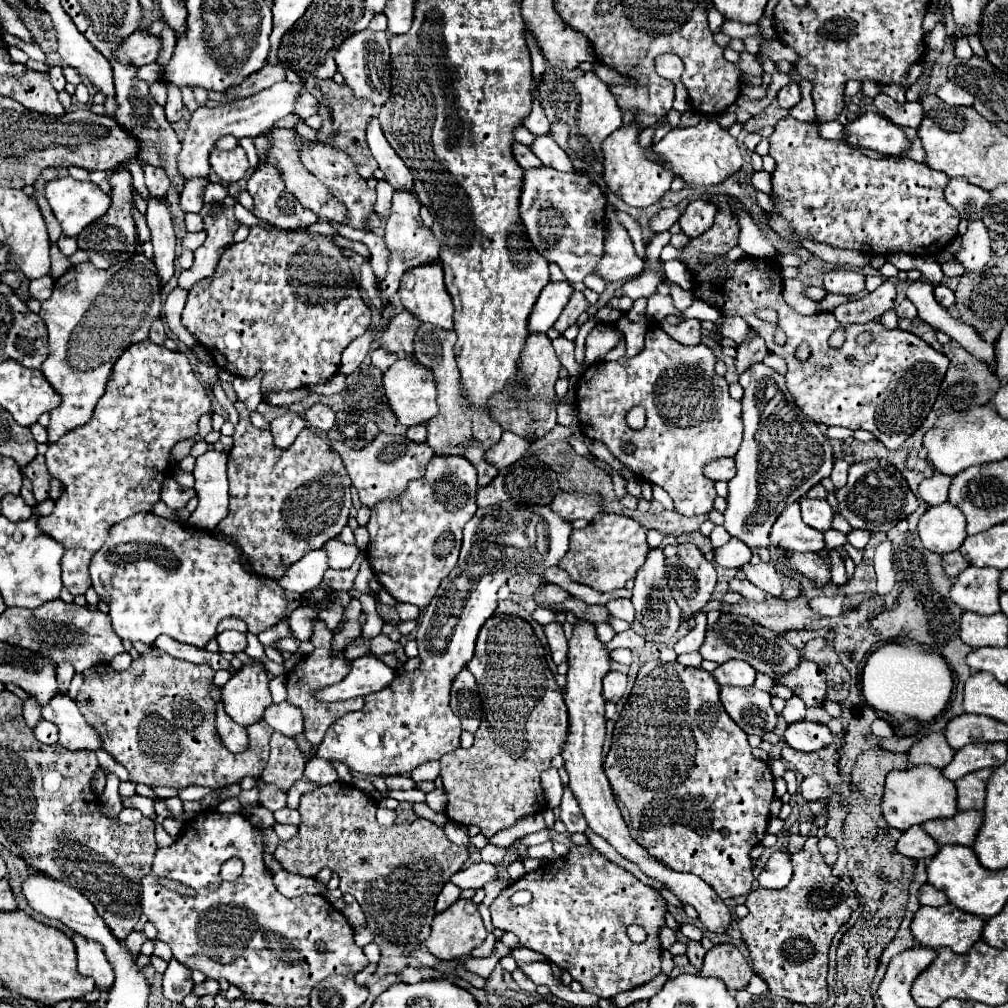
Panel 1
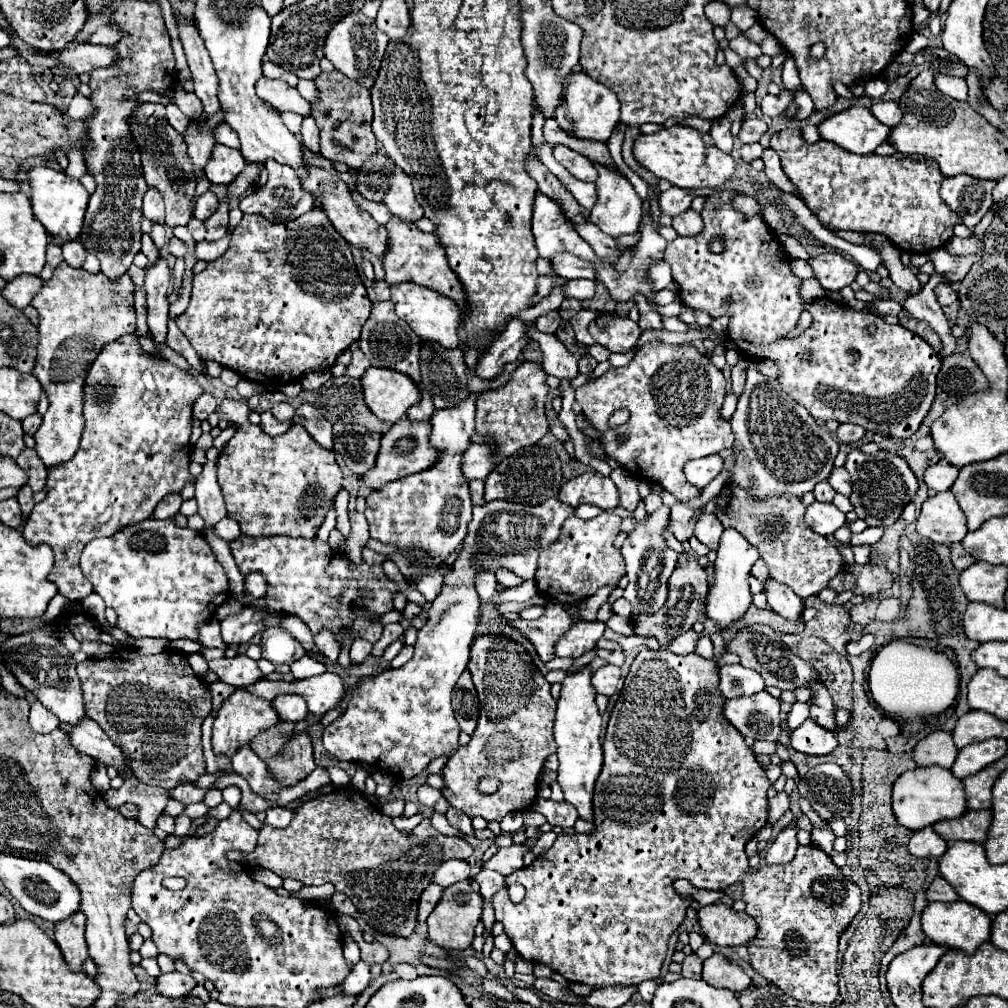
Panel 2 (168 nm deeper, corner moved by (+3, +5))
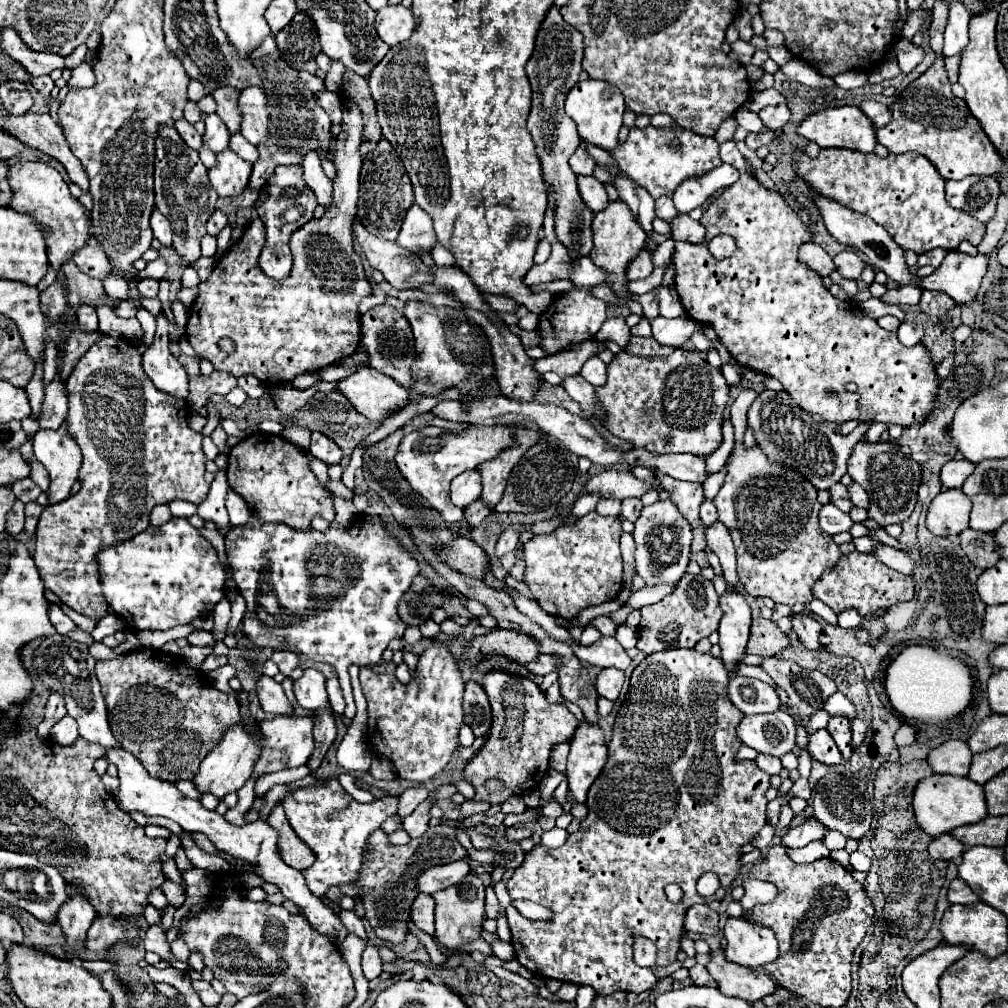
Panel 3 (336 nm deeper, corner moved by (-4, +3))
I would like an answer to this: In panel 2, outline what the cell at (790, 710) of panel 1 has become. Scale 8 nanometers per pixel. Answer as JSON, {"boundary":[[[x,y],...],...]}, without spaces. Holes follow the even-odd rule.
{"boundary":[[[795,702],[791,712],[789,712],[789,718],[787,718],[787,724],[791,730],[795,730],[797,726],[801,726],[805,720],[809,718],[809,704],[801,704],[801,702]]]}

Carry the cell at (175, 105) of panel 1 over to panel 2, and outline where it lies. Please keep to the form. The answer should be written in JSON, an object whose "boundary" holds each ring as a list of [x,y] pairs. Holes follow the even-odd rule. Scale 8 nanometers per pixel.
{"boundary":[[[167,104],[167,120],[169,120],[169,124],[179,132],[179,134],[183,134],[185,130],[187,130],[187,126],[189,126],[189,118],[185,118],[185,114],[177,108],[177,104]]]}

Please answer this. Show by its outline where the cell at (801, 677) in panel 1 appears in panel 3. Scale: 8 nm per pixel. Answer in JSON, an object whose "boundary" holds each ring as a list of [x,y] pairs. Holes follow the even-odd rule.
{"boundary":[[[830,716],[830,722],[828,722],[828,728],[830,736],[834,738],[834,742],[838,744],[840,752],[842,752],[842,758],[848,760],[850,754],[852,754],[852,742],[850,742],[850,720],[844,718],[844,716]]]}

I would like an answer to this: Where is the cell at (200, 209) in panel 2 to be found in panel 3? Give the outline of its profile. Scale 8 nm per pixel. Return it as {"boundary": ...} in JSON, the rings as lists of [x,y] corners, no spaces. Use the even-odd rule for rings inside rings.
{"boundary":[[[214,210],[214,212],[212,212],[212,216],[208,218],[206,230],[208,230],[208,234],[216,236],[216,234],[226,226],[226,224],[228,224],[228,216],[226,216],[222,210]]]}

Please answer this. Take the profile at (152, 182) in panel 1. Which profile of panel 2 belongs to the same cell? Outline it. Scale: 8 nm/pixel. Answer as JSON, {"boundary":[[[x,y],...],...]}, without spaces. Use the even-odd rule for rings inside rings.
{"boundary":[[[147,190],[147,194],[143,196],[143,208],[141,210],[149,222],[165,224],[165,208],[163,208],[161,194],[157,190]]]}

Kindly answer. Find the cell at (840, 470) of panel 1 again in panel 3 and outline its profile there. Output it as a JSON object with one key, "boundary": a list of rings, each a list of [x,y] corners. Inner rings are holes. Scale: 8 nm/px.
{"boundary":[[[850,484],[848,486],[848,494],[850,494],[850,500],[852,500],[852,504],[854,506],[858,506],[858,508],[866,508],[868,506],[868,494],[864,492],[864,488],[860,486],[860,484]]]}

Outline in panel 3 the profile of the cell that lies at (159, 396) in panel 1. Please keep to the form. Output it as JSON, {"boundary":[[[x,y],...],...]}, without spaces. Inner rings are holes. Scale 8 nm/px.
{"boundary":[[[112,336],[96,342],[74,368],[66,388],[70,402],[66,422],[84,456],[80,490],[64,502],[44,508],[36,528],[34,562],[44,586],[64,604],[80,614],[102,618],[108,614],[108,604],[100,588],[96,552],[140,534],[150,524],[150,512],[158,504],[178,498],[200,504],[208,494],[208,482],[204,480],[206,456],[202,452],[202,436],[188,426],[188,402],[152,386],[152,380],[142,370],[142,354],[134,342]]]}

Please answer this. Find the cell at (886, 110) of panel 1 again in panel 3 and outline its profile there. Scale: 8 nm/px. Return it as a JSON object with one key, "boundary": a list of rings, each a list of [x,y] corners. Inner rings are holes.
{"boundary":[[[866,100],[866,102],[860,104],[860,108],[862,108],[864,114],[868,114],[868,118],[872,120],[872,124],[874,124],[876,128],[888,126],[888,122],[892,120],[892,112],[890,112],[890,108],[888,108],[886,104],[882,104],[882,102]]]}

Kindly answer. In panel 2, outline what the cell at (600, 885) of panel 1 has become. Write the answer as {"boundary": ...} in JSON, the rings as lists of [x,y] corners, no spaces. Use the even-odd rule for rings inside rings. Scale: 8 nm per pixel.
{"boundary":[[[641,650],[637,658],[633,660],[629,674],[625,678],[625,686],[613,706],[605,740],[603,740],[603,752],[605,762],[601,768],[601,774],[595,782],[593,792],[593,818],[595,818],[595,830],[591,834],[565,834],[565,852],[561,856],[537,856],[537,860],[531,866],[519,868],[511,876],[505,878],[505,886],[493,896],[493,908],[495,918],[505,926],[507,936],[513,942],[513,948],[523,960],[539,962],[549,966],[553,972],[565,976],[569,982],[583,982],[593,988],[605,988],[605,986],[637,986],[645,980],[653,980],[659,976],[661,964],[665,960],[667,952],[667,940],[671,934],[679,928],[679,924],[685,918],[685,910],[693,902],[691,896],[677,894],[673,888],[673,882],[677,878],[689,880],[695,888],[701,890],[725,890],[727,886],[735,884],[747,870],[749,870],[749,858],[745,856],[745,844],[765,826],[767,822],[767,790],[771,782],[765,776],[763,766],[757,762],[751,748],[745,746],[743,736],[721,716],[721,708],[725,704],[725,696],[721,696],[717,688],[719,680],[719,666],[713,660],[707,660],[699,654],[673,654],[671,650]],[[511,882],[521,882],[525,886],[525,898],[521,904],[513,904],[507,896],[507,886]]]}

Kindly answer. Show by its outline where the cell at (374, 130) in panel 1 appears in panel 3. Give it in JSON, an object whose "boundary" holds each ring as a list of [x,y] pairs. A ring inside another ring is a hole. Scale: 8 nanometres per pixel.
{"boundary":[[[412,204],[408,208],[396,242],[414,254],[418,254],[420,250],[430,250],[436,244],[432,218],[418,204]]]}

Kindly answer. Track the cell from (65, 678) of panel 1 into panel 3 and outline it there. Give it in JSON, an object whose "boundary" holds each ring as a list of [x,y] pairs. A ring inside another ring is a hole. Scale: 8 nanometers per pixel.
{"boundary":[[[52,604],[52,608],[50,608],[50,620],[52,620],[52,626],[56,628],[56,632],[60,632],[60,634],[70,634],[70,632],[74,632],[78,626],[60,610],[60,606],[58,604]]]}

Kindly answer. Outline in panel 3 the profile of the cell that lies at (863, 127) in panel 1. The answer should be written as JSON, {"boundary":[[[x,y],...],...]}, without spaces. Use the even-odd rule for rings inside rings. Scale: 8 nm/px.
{"boundary":[[[840,106],[840,108],[816,112],[800,124],[798,134],[816,142],[820,148],[850,148],[850,150],[858,150],[858,152],[866,152],[866,154],[874,152],[874,148],[878,144],[876,128],[872,126],[872,120],[866,114],[862,114],[862,110],[856,106]]]}

